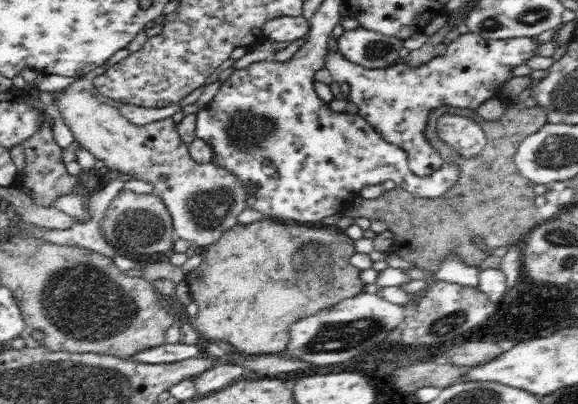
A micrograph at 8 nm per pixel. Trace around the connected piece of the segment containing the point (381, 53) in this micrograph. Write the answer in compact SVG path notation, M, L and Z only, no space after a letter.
M364 27L345 30L337 38L337 51L352 64L368 70L390 67L401 61L398 50L404 39L389 37Z

